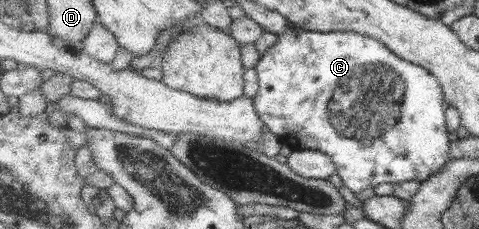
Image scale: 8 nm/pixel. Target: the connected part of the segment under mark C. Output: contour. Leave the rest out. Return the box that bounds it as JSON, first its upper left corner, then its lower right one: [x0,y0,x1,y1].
[253,28,451,195]

